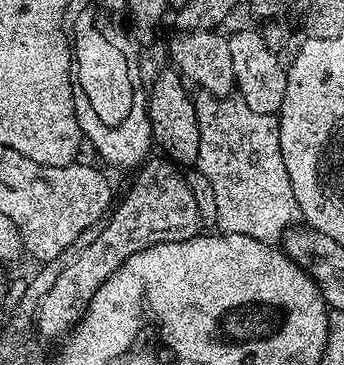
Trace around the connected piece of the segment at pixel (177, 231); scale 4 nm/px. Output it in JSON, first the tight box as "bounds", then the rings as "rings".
{"bounds":[34,156,200,339],"rings":[[[163,156],[159,157],[152,157],[138,167],[139,175],[136,176],[135,183],[128,188],[127,195],[119,202],[119,207],[117,202],[110,211],[96,239],[88,246],[82,247],[78,251],[80,254],[71,263],[68,261],[64,265],[60,276],[54,281],[53,288],[40,300],[34,329],[41,337],[58,339],[64,332],[70,331],[83,317],[97,288],[101,288],[104,280],[113,276],[113,272],[117,272],[117,268],[129,256],[153,244],[180,242],[200,233],[197,202],[193,200],[193,192],[189,192],[184,171],[175,162]]]}

